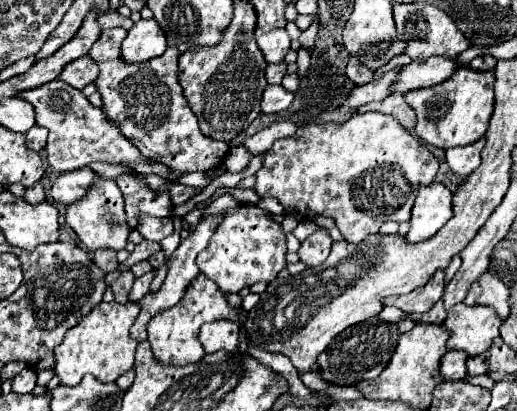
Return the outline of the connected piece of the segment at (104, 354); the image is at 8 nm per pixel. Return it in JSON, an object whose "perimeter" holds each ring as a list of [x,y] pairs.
{"perimeter":[[[100,302],[88,316],[84,316],[72,330],[68,330],[64,342],[54,350],[56,366],[54,372],[60,384],[76,386],[86,374],[96,376],[100,382],[116,382],[134,364],[136,340],[130,338],[130,328],[140,308],[136,302]]]}

